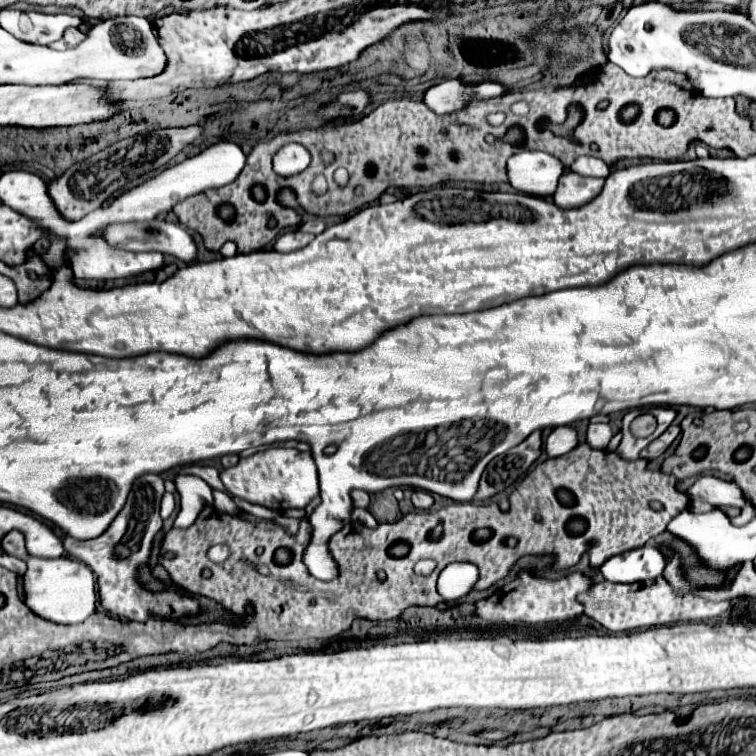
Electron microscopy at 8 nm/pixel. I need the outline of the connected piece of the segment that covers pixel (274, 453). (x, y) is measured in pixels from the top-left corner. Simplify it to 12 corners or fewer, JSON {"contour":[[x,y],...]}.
{"contour":[[269,447],[221,471],[225,489],[275,511],[319,495],[311,451]]}

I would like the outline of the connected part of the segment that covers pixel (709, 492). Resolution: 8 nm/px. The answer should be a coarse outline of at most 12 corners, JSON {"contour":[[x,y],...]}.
{"contour":[[699,477],[691,499],[715,507],[743,507],[747,499],[733,481]]}

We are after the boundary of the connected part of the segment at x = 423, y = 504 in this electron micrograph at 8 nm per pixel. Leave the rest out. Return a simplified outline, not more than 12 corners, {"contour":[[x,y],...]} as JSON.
{"contour":[[421,489],[413,491],[413,505],[417,509],[429,509],[433,497]]}

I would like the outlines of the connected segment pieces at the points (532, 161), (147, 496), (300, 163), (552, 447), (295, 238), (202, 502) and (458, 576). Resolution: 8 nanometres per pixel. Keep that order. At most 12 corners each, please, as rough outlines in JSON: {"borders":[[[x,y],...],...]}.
{"borders":[[[545,151],[507,161],[511,187],[553,195],[563,163]],[[141,475],[109,529],[63,537],[109,615],[179,621],[195,597],[137,579],[161,523],[163,479]],[[299,143],[281,147],[273,157],[277,175],[301,173],[311,161]],[[565,425],[551,431],[545,451],[549,457],[577,447],[577,431]],[[287,231],[275,239],[275,251],[297,251],[313,241],[313,235]],[[177,475],[179,515],[173,527],[189,527],[205,505],[211,487],[195,475]],[[449,563],[437,591],[445,603],[465,597],[479,579],[477,565]]]}

